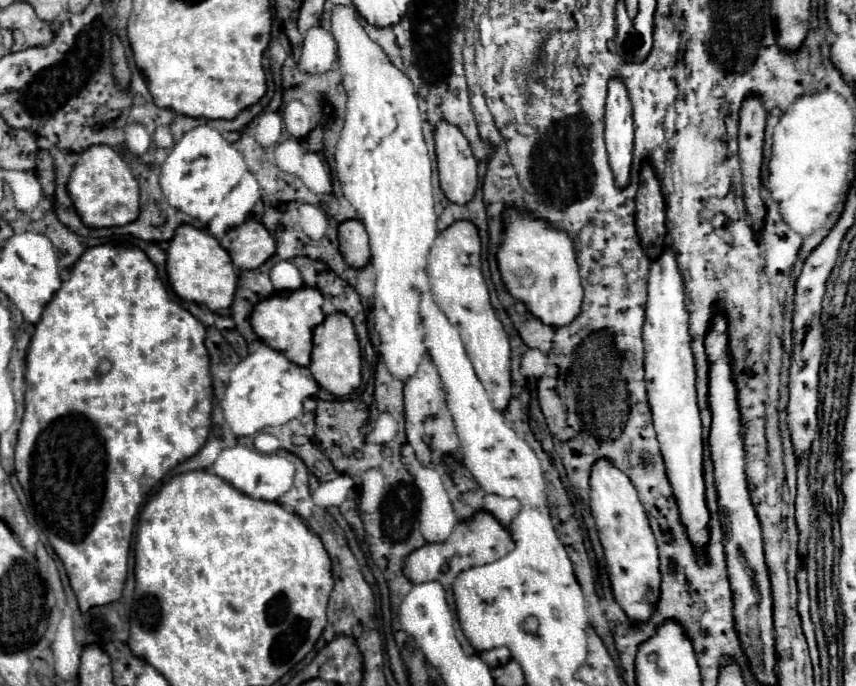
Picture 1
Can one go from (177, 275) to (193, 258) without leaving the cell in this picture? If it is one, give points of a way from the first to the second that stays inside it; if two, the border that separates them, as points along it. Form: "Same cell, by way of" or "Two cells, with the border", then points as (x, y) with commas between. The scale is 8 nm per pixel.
Same cell, by way of (184, 266)

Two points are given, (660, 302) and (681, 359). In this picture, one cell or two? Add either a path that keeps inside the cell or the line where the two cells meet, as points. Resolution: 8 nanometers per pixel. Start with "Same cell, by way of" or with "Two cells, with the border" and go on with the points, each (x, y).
Same cell, by way of (670, 334)

